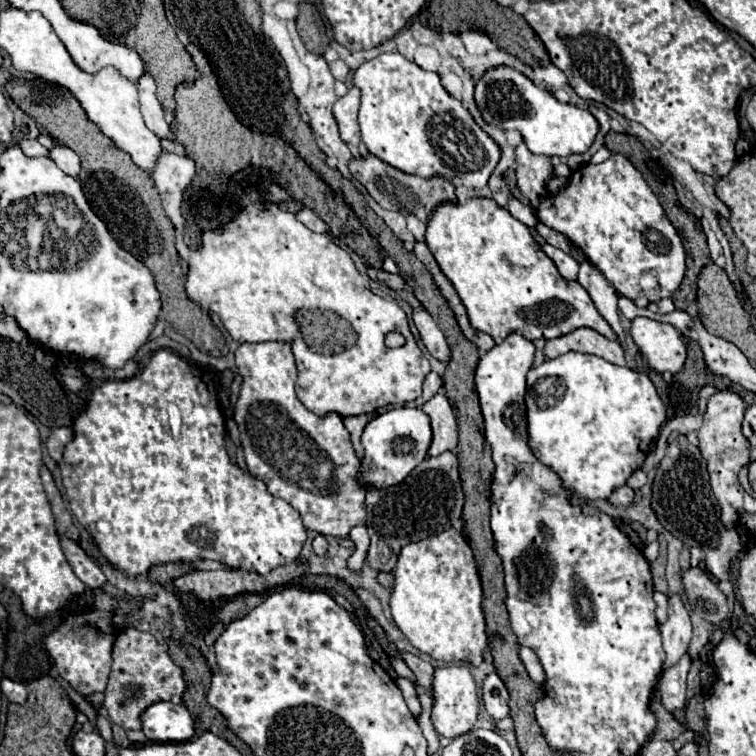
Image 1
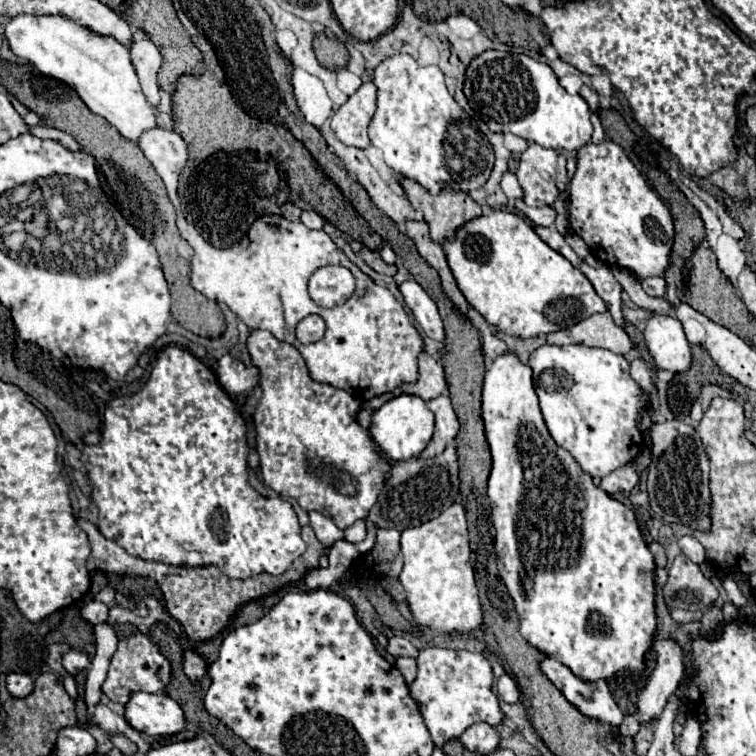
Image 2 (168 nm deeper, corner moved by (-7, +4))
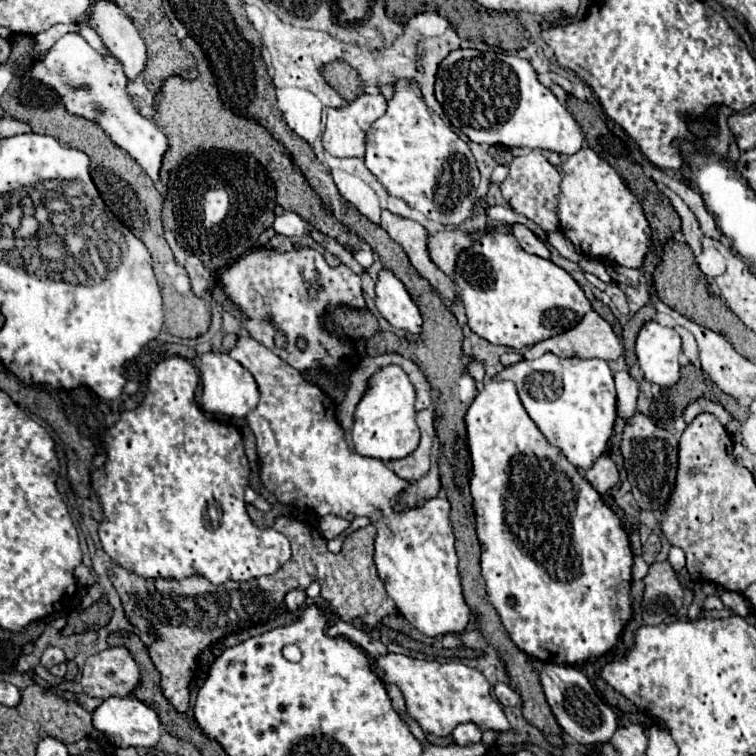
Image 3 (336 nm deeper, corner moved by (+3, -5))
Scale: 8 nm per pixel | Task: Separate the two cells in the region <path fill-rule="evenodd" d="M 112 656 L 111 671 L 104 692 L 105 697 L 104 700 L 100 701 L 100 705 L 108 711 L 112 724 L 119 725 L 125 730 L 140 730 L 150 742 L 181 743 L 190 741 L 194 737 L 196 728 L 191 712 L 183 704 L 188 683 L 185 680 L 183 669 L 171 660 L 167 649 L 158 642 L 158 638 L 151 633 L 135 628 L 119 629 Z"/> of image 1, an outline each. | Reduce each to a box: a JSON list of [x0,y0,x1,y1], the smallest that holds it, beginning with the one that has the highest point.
[[100,628,188,731],[140,701,195,742]]

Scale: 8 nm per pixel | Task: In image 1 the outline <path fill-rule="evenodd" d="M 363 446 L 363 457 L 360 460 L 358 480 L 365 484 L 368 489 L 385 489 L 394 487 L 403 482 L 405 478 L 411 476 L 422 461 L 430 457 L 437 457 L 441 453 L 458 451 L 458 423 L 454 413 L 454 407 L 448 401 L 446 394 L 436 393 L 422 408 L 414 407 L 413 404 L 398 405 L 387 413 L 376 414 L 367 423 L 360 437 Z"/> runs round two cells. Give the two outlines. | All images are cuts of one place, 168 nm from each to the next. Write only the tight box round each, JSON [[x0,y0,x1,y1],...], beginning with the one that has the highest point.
[[422,393,458,457],[358,404,432,489]]

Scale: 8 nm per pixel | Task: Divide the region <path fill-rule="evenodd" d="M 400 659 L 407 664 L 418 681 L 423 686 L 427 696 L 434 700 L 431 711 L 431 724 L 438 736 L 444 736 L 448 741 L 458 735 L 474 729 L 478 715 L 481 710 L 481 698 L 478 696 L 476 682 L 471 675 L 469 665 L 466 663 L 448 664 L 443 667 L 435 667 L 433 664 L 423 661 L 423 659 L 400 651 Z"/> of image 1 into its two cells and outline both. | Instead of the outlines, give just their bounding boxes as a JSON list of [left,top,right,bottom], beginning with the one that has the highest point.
[[400,651,435,700],[431,663,481,741]]

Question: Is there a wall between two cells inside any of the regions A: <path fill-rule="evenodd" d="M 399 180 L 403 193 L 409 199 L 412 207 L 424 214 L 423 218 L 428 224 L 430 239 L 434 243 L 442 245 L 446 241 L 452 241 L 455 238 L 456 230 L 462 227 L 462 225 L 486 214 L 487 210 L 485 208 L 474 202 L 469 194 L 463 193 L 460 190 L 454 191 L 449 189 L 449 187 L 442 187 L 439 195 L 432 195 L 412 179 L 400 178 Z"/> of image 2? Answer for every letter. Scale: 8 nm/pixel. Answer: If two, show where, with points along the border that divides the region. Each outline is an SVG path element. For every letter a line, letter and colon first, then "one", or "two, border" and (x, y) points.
A: one

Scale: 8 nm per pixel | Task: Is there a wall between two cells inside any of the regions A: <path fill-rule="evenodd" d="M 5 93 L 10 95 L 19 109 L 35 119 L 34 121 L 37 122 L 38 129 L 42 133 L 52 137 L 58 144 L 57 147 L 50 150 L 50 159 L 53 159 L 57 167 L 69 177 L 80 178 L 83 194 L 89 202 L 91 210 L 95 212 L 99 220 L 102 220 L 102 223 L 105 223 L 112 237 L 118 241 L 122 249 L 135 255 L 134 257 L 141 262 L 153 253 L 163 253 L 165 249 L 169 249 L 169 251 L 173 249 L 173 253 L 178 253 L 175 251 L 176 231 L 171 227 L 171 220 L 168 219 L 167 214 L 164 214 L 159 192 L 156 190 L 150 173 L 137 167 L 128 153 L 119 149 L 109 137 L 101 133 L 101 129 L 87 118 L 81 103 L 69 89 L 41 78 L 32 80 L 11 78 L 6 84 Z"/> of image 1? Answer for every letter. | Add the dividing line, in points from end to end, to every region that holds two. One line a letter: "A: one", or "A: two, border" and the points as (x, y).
A: two, border (58, 145), (68, 146), (78, 156), (81, 168), (79, 171), (80, 177)

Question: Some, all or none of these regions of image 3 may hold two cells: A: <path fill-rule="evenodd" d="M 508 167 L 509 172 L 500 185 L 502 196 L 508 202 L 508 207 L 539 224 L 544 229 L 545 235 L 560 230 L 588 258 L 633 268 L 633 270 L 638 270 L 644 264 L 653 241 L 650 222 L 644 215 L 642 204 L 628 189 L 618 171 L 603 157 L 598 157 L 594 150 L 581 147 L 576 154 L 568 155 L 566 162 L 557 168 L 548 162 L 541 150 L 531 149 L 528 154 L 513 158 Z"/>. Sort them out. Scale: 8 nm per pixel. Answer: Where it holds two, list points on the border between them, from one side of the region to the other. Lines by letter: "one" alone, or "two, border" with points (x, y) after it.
A: two, border (560, 168), (561, 179), (556, 204), (559, 229)

